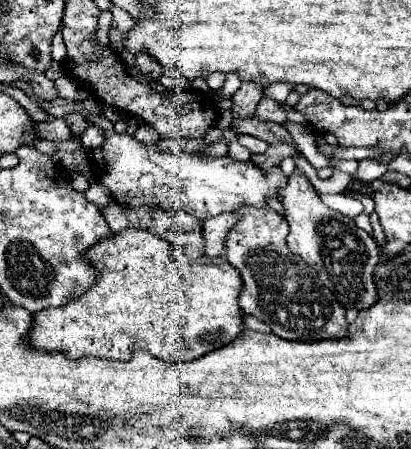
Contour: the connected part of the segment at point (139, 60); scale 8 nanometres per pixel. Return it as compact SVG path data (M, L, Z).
M138 53L138 55L136 55L136 67L138 67L140 73L146 75L148 79L160 79L160 75L162 75L162 67L160 67L158 61L154 61L148 53Z

